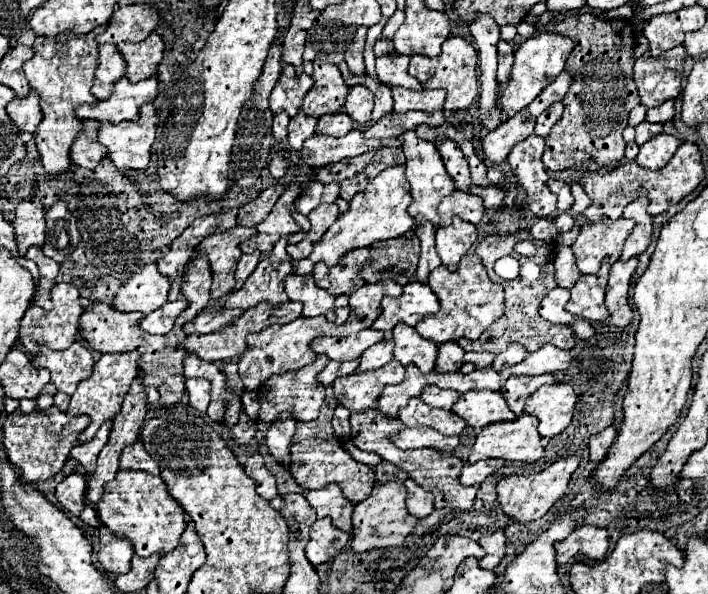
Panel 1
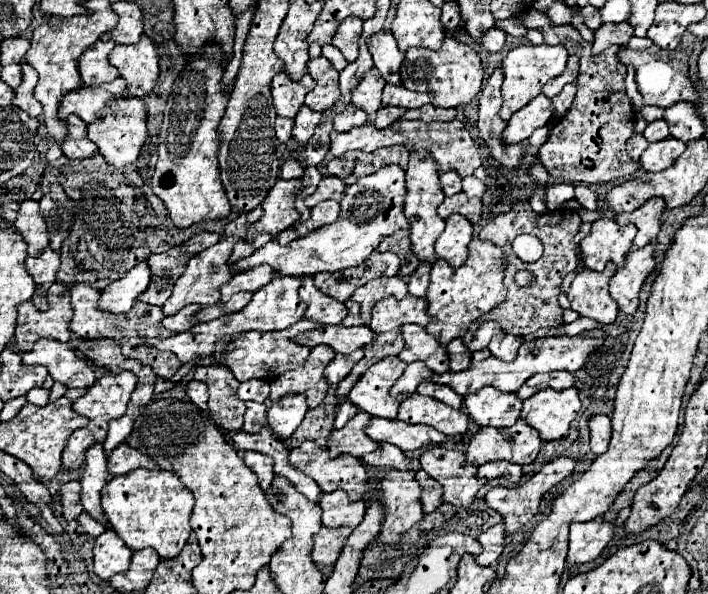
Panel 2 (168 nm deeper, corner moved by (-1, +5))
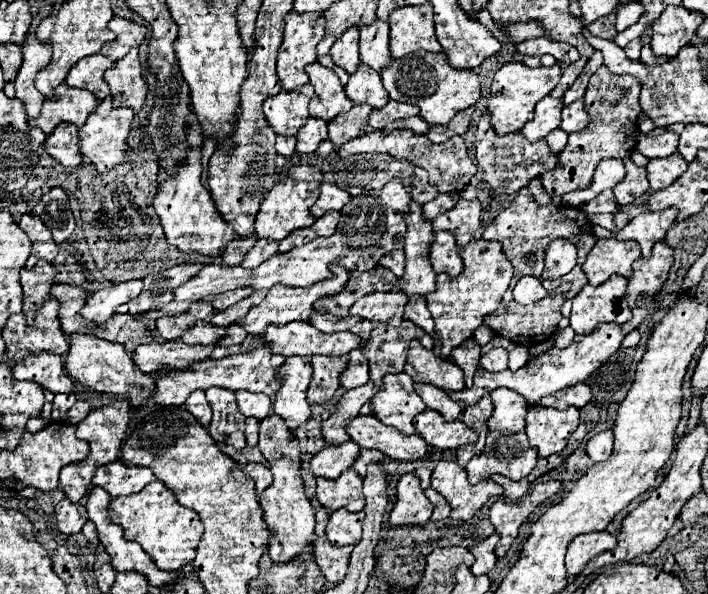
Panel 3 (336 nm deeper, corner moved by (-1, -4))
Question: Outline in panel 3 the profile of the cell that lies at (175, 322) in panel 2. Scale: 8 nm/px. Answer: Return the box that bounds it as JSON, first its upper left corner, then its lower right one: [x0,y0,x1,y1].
[181,322,227,344]

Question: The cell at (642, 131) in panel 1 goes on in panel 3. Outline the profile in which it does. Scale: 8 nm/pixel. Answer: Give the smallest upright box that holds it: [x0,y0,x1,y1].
[635,130,679,158]

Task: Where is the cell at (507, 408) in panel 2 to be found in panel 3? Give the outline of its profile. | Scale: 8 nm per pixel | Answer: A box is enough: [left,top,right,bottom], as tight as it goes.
[489,388,527,432]

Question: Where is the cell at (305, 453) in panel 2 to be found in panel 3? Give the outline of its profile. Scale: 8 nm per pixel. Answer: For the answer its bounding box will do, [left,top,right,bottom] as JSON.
[317,468,365,512]

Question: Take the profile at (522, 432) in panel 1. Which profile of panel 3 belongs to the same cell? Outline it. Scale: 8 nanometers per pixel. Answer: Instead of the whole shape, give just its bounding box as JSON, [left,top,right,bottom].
[467,432,537,484]

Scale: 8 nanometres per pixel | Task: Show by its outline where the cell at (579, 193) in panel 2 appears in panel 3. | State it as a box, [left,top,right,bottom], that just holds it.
[583,190,617,214]

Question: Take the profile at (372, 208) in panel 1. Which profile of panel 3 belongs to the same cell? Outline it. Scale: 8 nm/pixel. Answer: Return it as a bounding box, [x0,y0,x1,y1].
[135,178,411,320]

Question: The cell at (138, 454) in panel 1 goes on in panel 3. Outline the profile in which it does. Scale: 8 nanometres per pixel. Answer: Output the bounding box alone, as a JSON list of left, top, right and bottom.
[93,460,155,498]

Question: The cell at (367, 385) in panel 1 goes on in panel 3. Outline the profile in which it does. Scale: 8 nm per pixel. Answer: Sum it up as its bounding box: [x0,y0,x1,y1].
[373,374,425,434]

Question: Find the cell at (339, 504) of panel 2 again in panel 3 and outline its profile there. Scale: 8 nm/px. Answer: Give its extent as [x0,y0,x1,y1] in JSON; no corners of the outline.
[327,508,363,546]

